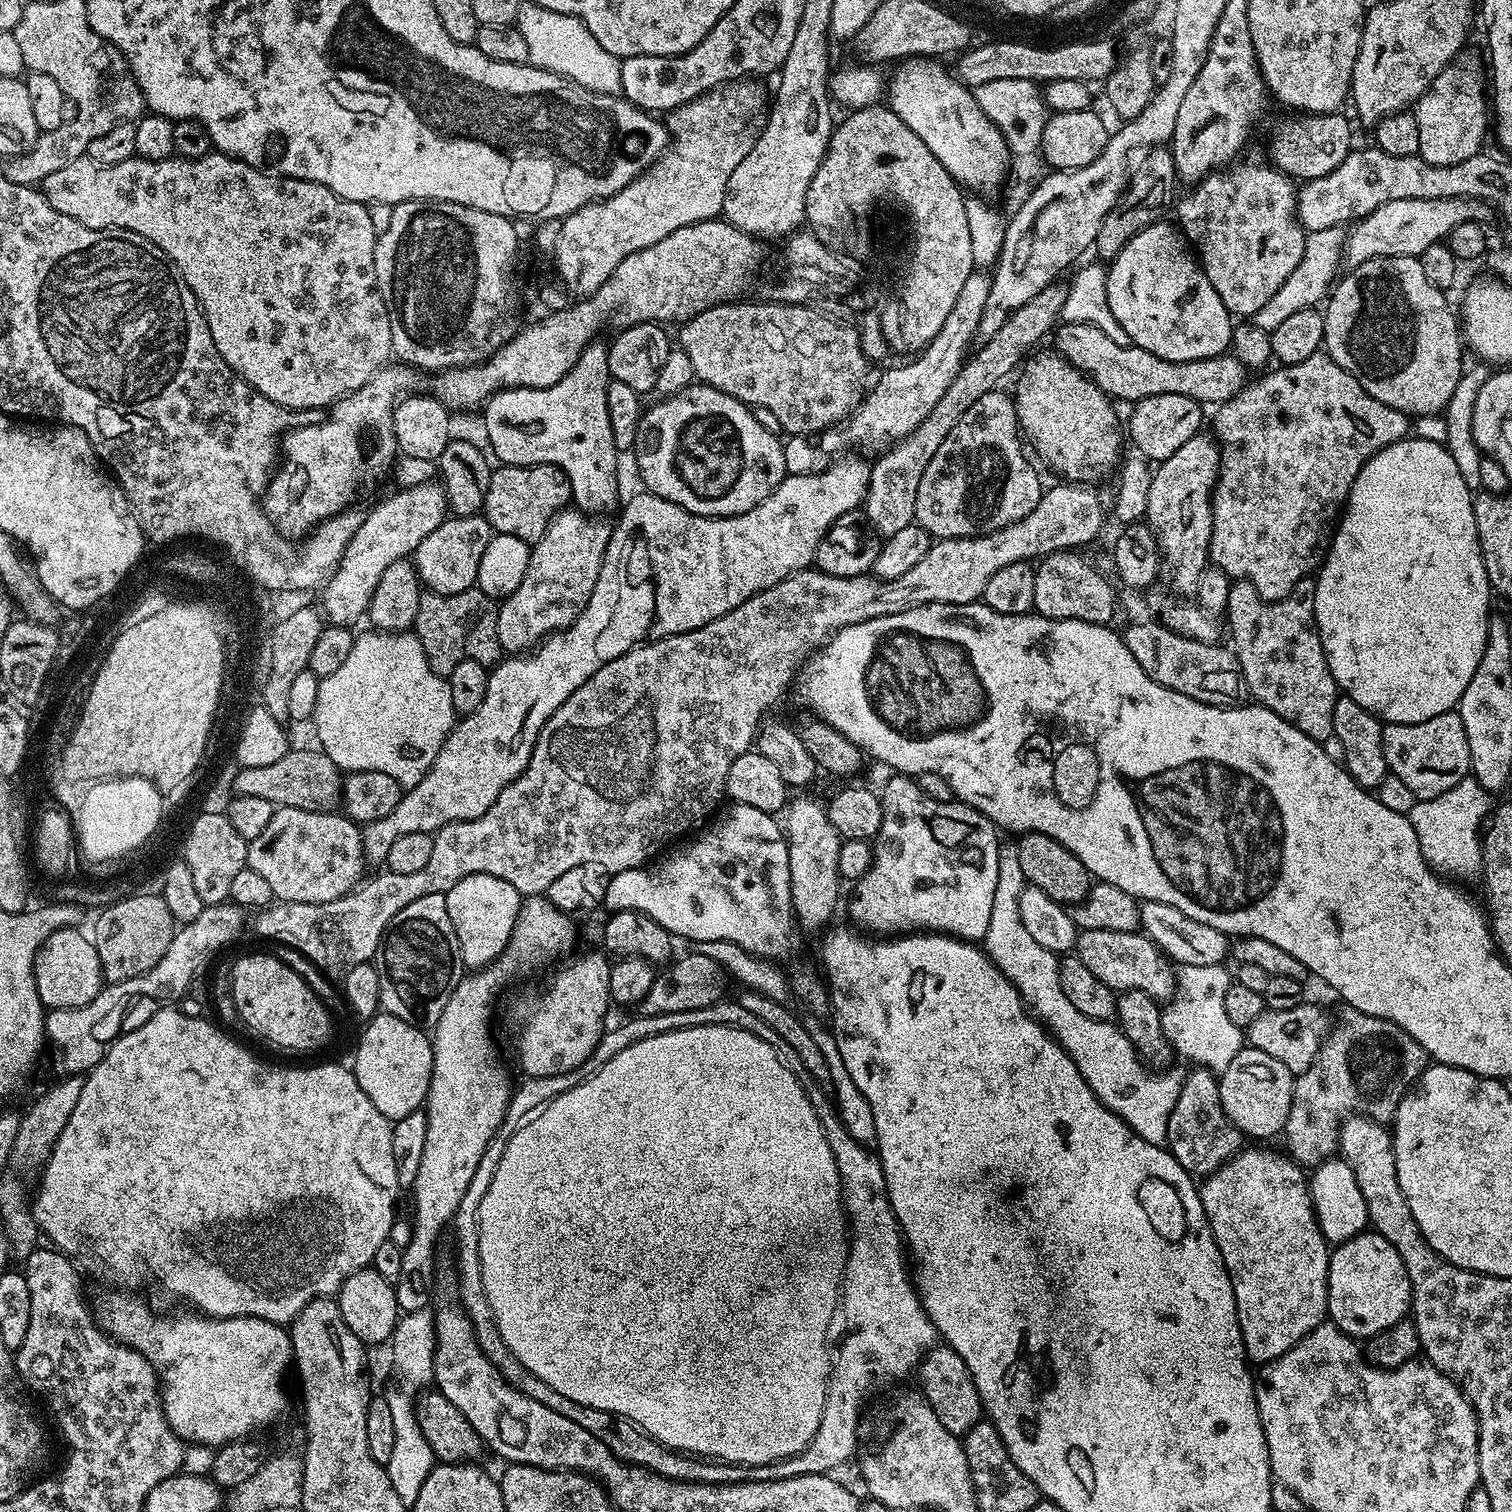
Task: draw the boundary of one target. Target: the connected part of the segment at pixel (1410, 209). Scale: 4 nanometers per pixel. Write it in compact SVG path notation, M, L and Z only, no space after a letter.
M1465 196L1454 198L1398 198L1394 202L1386 202L1378 206L1368 216L1355 221L1347 233L1342 249L1342 260L1349 269L1357 268L1362 262L1370 262L1374 258L1419 258L1430 246L1441 243L1454 230L1454 226L1462 226L1462 222L1474 221L1475 224L1491 225L1494 220L1492 208L1484 200L1475 200Z

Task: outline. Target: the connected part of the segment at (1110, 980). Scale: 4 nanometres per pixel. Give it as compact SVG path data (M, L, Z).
M1083 930L1077 935L1074 955L1082 958L1083 964L1117 994L1142 990L1157 1002L1167 1002L1176 995L1177 969L1173 961L1139 931Z

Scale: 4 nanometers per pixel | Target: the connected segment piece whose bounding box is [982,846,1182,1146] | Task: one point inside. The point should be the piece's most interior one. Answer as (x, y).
(1144, 1100)

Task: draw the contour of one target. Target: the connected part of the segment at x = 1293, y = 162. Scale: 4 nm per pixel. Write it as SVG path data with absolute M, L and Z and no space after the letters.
M1321 112L1319 114L1288 114L1285 120L1276 124L1272 132L1272 145L1268 152L1272 155L1271 163L1293 181L1303 182L1322 178L1330 174L1353 151L1352 128L1340 112Z

